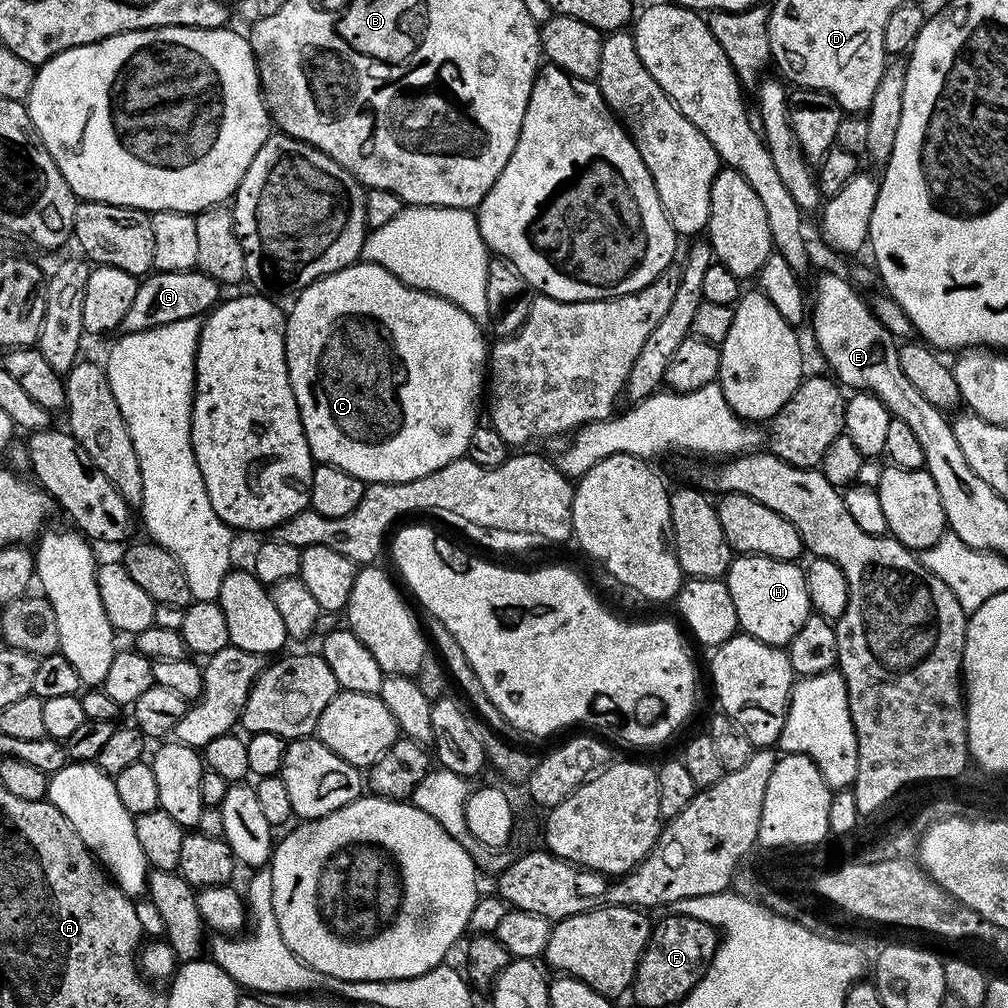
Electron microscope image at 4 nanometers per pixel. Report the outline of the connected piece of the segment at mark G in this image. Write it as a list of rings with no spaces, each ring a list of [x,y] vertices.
[[[157,272],[143,277],[138,286],[138,294],[134,294],[134,302],[130,310],[126,310],[126,318],[122,318],[119,326],[121,333],[141,332],[158,326],[170,326],[170,322],[182,322],[203,317],[221,303],[222,286],[205,272]]]

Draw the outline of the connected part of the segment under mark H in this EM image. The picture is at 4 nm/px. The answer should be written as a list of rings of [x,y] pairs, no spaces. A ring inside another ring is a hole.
[[[737,555],[728,568],[726,583],[734,598],[734,610],[738,610],[740,628],[764,644],[786,646],[802,630],[812,612],[804,568],[791,560]]]

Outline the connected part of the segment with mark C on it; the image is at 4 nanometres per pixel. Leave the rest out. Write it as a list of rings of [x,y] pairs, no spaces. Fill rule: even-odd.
[[[367,262],[351,264],[349,268],[307,284],[293,300],[296,301],[293,302],[292,309],[287,309],[284,325],[286,366],[313,461],[338,466],[346,470],[346,474],[354,474],[354,478],[368,484],[401,484],[414,478],[422,478],[426,474],[434,474],[434,470],[442,470],[442,466],[461,459],[467,453],[470,434],[474,434],[478,423],[476,407],[479,404],[481,407],[482,404],[482,393],[486,388],[486,365],[490,355],[489,345],[484,345],[484,336],[480,333],[481,325],[474,317],[466,314],[466,310],[462,310],[454,302],[435,296],[433,292],[411,288],[406,282],[390,274],[390,270]]]

